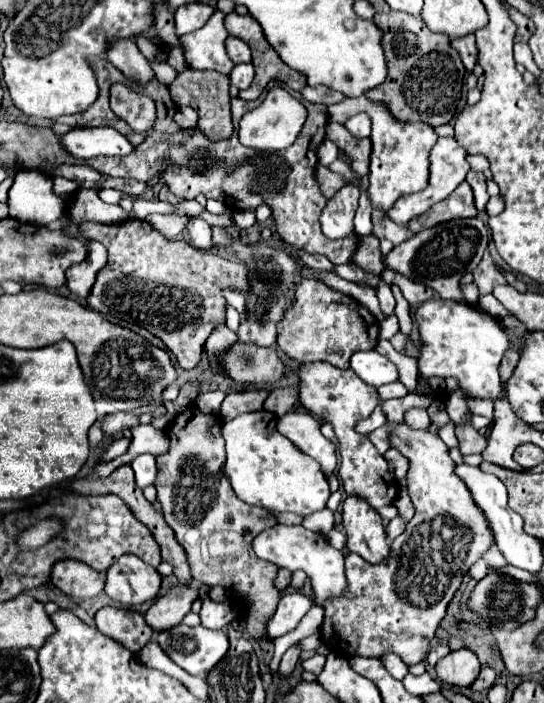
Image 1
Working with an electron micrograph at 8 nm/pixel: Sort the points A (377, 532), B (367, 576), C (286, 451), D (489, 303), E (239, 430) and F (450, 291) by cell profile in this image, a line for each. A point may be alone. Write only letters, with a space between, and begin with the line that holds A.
A
B
C E
D
F

